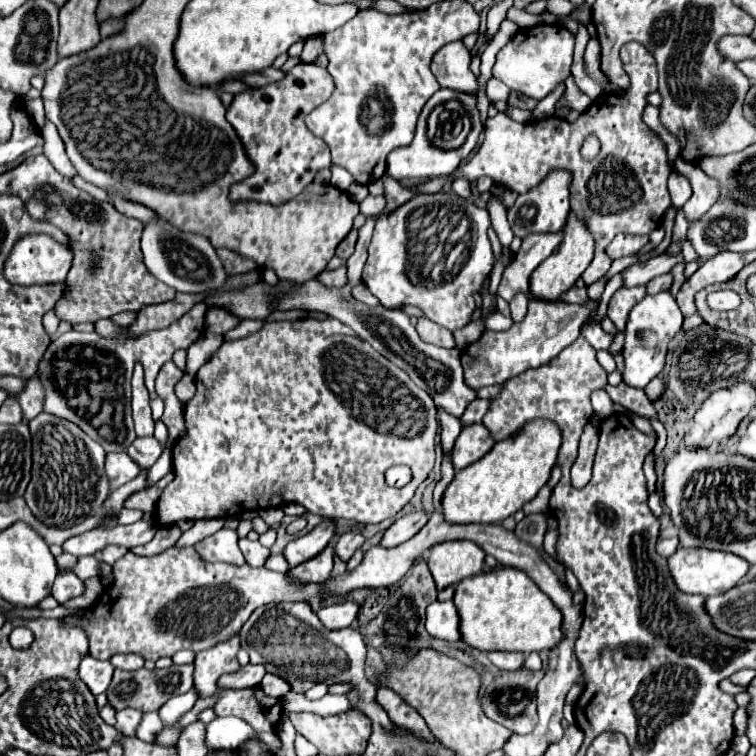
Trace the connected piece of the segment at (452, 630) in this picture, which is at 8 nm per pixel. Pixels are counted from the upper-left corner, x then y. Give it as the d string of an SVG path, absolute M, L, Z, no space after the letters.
M434 601L426 613L426 631L444 641L460 641L460 615L454 601Z

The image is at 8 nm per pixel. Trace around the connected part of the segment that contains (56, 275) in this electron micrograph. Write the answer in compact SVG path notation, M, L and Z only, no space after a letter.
M26 235L22 237L12 253L8 255L6 263L4 263L4 277L6 281L10 281L12 285L48 285L48 283L62 283L68 275L68 269L72 265L72 251L54 241L50 235Z

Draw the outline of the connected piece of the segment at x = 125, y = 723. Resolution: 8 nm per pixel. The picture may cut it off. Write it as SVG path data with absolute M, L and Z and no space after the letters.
M124 709L124 711L118 711L116 713L116 729L128 737L134 737L136 733L136 727L140 725L140 719L142 719L142 713L138 709Z

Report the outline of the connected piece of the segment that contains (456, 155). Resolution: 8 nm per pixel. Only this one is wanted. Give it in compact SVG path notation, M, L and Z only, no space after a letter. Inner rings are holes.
M440 89L434 97L430 97L430 101L424 105L420 117L418 117L418 125L416 125L416 133L414 133L414 141L402 149L394 149L394 153L390 153L388 157L388 165L386 165L386 173L396 179L396 181L402 181L402 179L414 179L414 181L422 181L422 179L430 179L430 177L442 177L442 175L448 175L452 173L462 159L468 157L468 153L476 147L476 141L478 141L478 135L480 135L480 113L476 109L476 95L470 97L470 95L464 95L464 93L454 93L450 89ZM450 99L456 99L464 105L464 109L470 113L470 121L472 121L472 129L466 137L466 141L462 143L462 147L454 149L454 151L442 151L442 149L436 149L430 145L430 141L426 139L426 119L428 115L432 113L432 109L440 103L446 103Z

